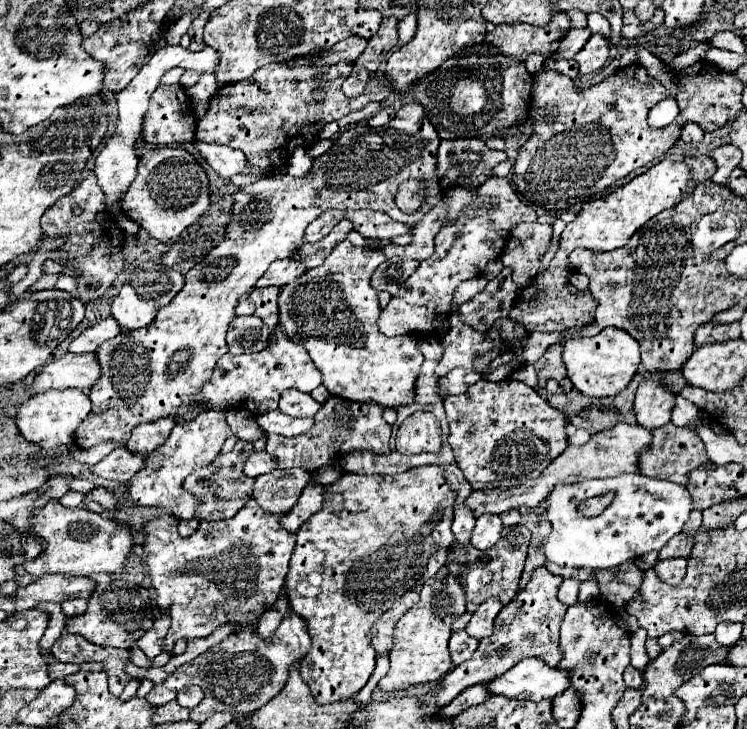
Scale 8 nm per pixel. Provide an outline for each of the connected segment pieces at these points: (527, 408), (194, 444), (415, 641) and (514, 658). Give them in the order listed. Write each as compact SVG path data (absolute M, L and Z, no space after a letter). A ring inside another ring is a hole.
M480 379L462 395L444 401L450 423L448 443L474 489L510 489L540 473L566 449L566 415L548 405L532 387L516 381ZM470 431L474 437L470 437Z
M206 411L194 417L192 421L176 423L170 437L166 439L166 445L160 445L156 451L152 451L142 471L130 481L128 495L132 503L146 507L162 507L178 519L194 519L194 505L198 505L198 499L190 497L184 491L182 483L192 471L210 465L228 437L232 437L232 431L226 425L224 413Z
M442 567L434 577L424 581L420 601L414 605L414 609L404 613L402 621L398 621L398 629L394 633L394 653L390 653L390 671L378 683L380 689L394 693L408 685L442 679L452 669L448 639L452 635L454 619L462 613L466 613L464 589L460 581L452 577L446 567Z
M538 567L532 573L528 585L514 597L514 601L510 601L510 605L504 605L504 609L498 613L494 621L494 633L480 641L472 659L460 663L452 673L442 679L442 687L438 689L438 709L448 705L466 687L492 681L494 677L504 675L522 659L536 657L546 661L550 667L556 667L560 663L560 621L566 613L566 605L562 605L556 597L560 583L562 577L552 575L546 567Z

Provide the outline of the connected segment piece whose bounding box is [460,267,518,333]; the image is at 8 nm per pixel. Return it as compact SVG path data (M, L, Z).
M504 267L504 271L496 279L488 281L482 293L462 303L462 319L470 323L478 333L486 333L486 329L490 329L490 325L494 325L498 317L508 315L516 295L518 287L512 281L512 269Z

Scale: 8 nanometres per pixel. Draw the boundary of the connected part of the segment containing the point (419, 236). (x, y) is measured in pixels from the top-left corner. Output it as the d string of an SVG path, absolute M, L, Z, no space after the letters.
M440 201L440 219L436 217L430 217L426 215L416 227L414 227L414 241L406 247L400 247L400 245L394 245L394 243L388 243L382 251L386 257L406 257L406 259L416 259L416 261L422 261L422 259L428 259L432 253L434 253L434 235L438 233L444 217L446 217L446 205Z

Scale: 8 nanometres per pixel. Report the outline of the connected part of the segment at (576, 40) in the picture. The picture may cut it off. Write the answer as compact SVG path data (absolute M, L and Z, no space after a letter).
M584 27L584 29L570 29L570 33L562 39L562 45L560 45L556 57L572 59L586 45L590 35L592 35L592 31L588 27Z

